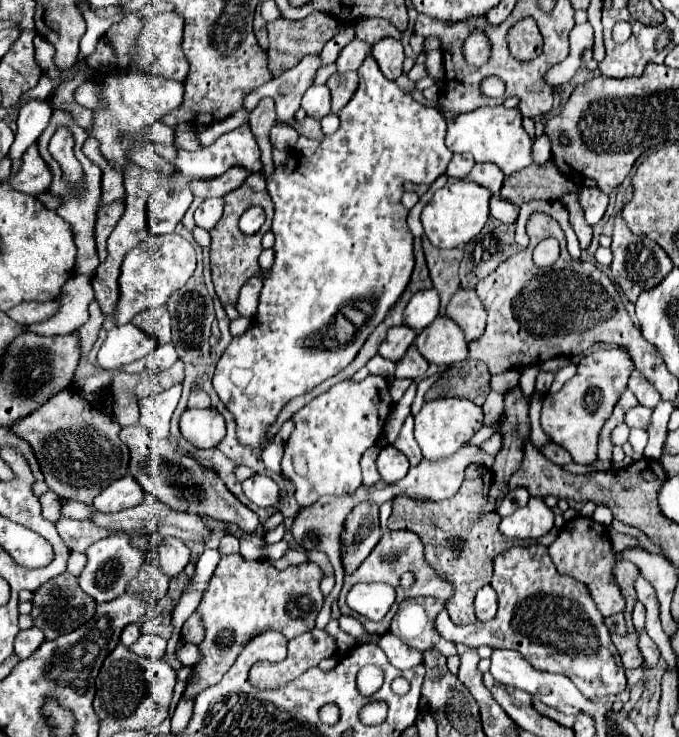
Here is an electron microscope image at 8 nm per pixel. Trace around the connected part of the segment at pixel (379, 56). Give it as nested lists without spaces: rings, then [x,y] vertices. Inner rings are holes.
[[[383,38],[381,42],[377,42],[373,46],[373,58],[377,60],[377,64],[387,80],[395,80],[403,74],[401,66],[403,66],[405,54],[403,54],[401,42],[397,42],[393,38]]]

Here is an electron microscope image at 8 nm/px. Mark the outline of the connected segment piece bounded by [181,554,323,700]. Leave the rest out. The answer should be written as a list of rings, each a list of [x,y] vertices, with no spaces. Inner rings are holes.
[[[239,554],[223,556],[215,570],[215,578],[211,578],[211,588],[199,604],[207,634],[199,644],[201,660],[193,666],[193,676],[187,680],[181,700],[191,700],[205,688],[217,684],[253,636],[275,630],[291,640],[313,630],[315,618],[323,606],[323,594],[319,590],[321,576],[323,570],[315,562],[277,570],[267,560],[247,562],[239,558]]]

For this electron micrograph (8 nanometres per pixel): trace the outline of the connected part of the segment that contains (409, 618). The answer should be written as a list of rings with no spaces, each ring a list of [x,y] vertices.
[[[407,598],[391,622],[391,634],[401,638],[407,646],[421,652],[437,648],[446,658],[457,655],[456,645],[445,640],[433,628],[435,614],[445,606],[437,598]]]

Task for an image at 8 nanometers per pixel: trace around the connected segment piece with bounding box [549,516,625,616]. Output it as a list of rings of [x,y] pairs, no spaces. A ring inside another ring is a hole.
[[[583,516],[569,520],[563,526],[563,530],[559,532],[557,540],[549,546],[549,556],[551,556],[559,574],[571,576],[589,588],[591,598],[603,616],[613,616],[617,612],[623,612],[625,600],[621,596],[619,586],[615,586],[615,582],[611,578],[611,566],[621,556],[615,556],[609,536],[607,536],[607,530],[601,524],[597,524],[591,518],[583,518]]]

